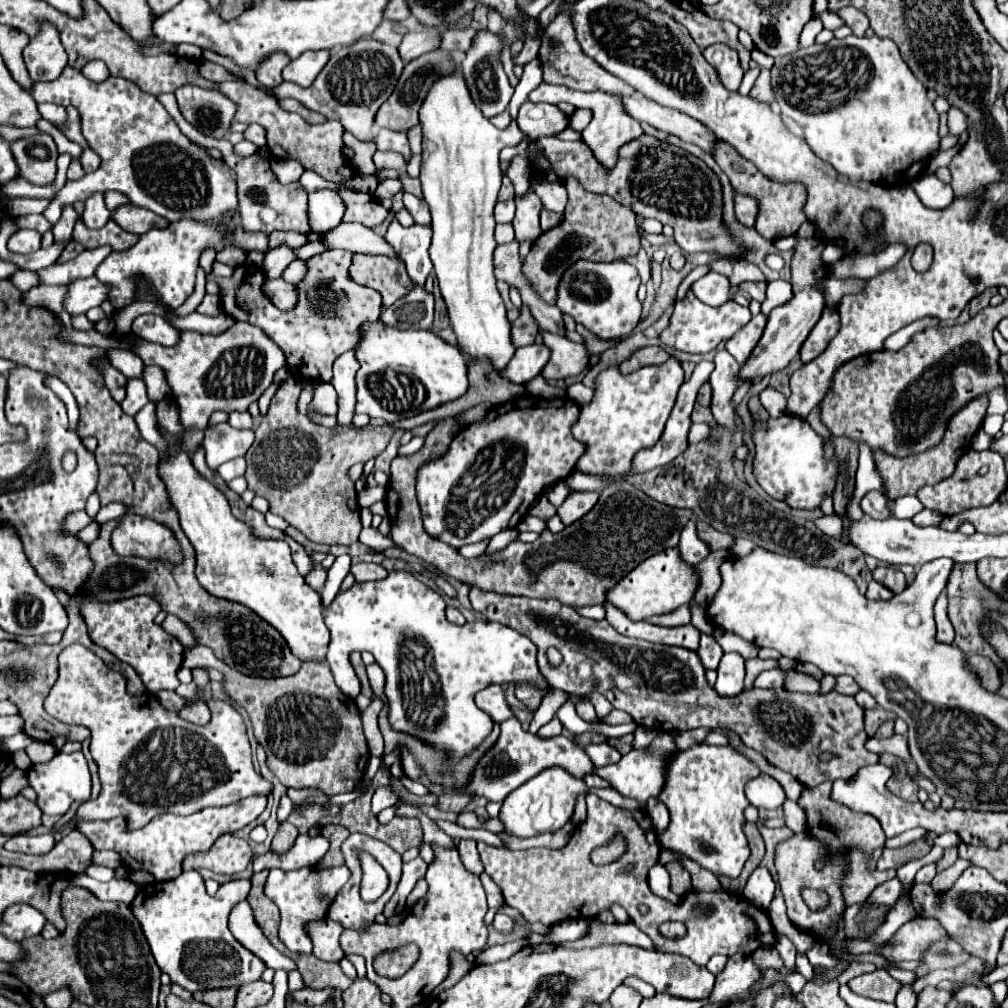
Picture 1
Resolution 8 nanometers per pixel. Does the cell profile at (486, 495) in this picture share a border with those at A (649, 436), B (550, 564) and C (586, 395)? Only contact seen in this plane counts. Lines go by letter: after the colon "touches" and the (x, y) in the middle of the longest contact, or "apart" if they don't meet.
A: touches (576, 438)
B: touches (419, 504)
C: touches (573, 401)

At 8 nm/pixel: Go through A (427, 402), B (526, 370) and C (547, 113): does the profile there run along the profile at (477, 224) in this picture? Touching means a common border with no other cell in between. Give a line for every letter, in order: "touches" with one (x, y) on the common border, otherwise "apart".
A: touches (462, 351)
B: touches (508, 361)
C: touches (520, 128)

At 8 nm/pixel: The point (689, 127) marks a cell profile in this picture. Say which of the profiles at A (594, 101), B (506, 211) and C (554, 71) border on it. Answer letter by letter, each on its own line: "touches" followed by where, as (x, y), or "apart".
A: touches (628, 113)
B: apart
C: touches (628, 95)

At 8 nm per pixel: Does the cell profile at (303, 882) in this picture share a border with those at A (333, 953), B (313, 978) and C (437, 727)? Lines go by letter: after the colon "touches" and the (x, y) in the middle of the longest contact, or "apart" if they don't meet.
A: touches (307, 931)
B: touches (301, 953)
C: apart

